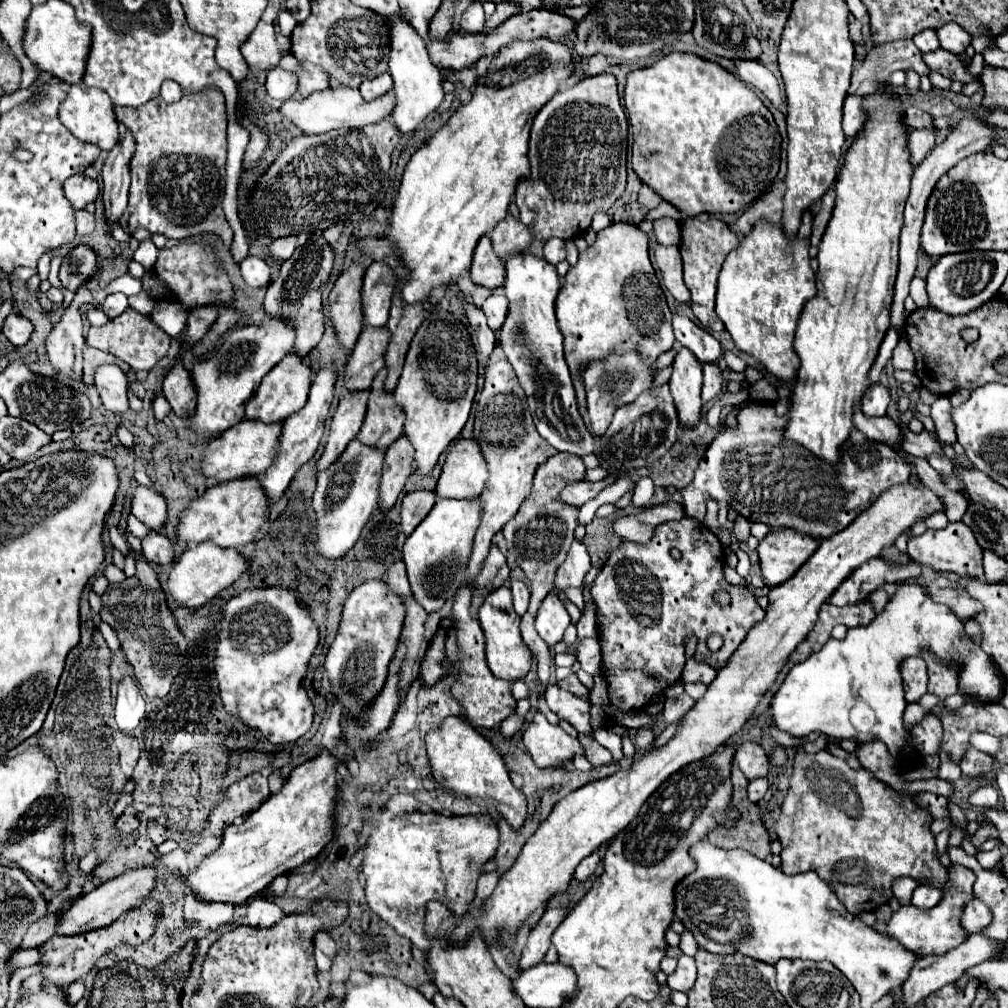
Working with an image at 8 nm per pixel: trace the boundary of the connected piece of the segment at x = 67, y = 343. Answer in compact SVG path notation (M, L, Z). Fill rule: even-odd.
M81 287L75 293L75 299L65 309L61 321L53 327L47 337L47 353L51 365L57 369L59 375L69 375L71 379L83 379L83 317L79 307L91 301L89 289Z

